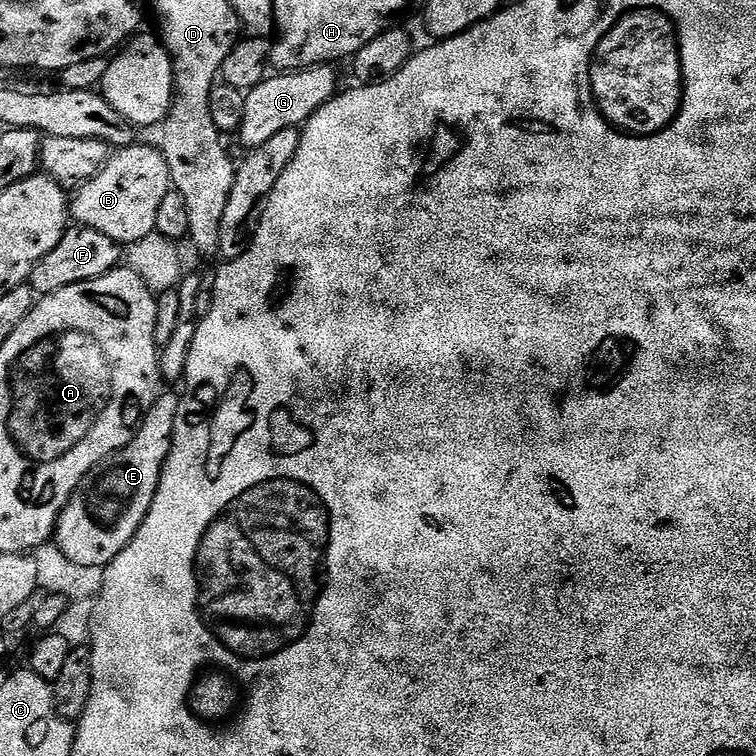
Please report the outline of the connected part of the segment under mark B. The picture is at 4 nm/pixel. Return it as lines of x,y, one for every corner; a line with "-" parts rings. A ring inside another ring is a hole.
137,142
113,151
111,160
94,178
75,189
70,200
70,216
79,227
98,230
106,238
127,246
156,230
162,198
173,191
170,166
159,147

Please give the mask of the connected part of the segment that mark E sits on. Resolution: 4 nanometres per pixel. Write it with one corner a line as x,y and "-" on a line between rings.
165,391
140,421
136,436
122,450
107,456
76,487
68,505
60,511
54,543
70,561
81,566
104,568
138,534
156,497
164,463
172,449
174,422
178,418
180,396

